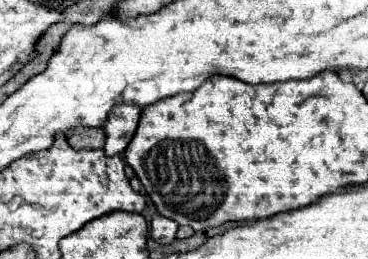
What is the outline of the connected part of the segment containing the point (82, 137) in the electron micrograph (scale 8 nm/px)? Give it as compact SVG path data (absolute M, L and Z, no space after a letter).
M79 130L79 134L71 134L73 148L101 148L105 144L103 130Z

